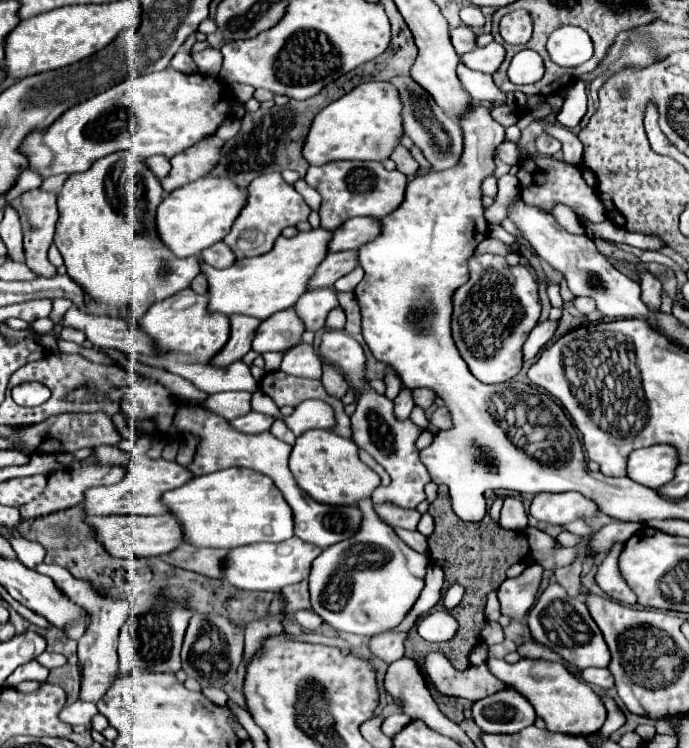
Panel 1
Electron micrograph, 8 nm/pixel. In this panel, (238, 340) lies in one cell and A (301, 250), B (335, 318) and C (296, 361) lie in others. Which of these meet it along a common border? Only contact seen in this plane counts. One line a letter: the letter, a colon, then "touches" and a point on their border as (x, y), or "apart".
A: touches (246, 315)
B: apart
C: apart

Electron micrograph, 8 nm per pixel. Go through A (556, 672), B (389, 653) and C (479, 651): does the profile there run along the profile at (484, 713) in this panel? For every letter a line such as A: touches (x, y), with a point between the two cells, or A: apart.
A: touches (523, 696)
B: apart
C: apart

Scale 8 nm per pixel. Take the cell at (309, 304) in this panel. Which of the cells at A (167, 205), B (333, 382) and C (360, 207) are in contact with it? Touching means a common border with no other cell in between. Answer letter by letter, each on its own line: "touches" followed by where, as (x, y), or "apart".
A: apart
B: apart
C: apart

